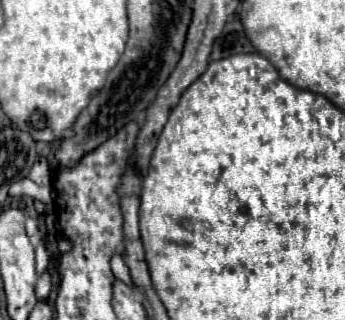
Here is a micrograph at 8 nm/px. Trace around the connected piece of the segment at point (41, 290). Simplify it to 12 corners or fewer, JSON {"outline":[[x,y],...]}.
{"outline":[[50,275],[36,283],[36,299],[46,303],[50,297]]}

